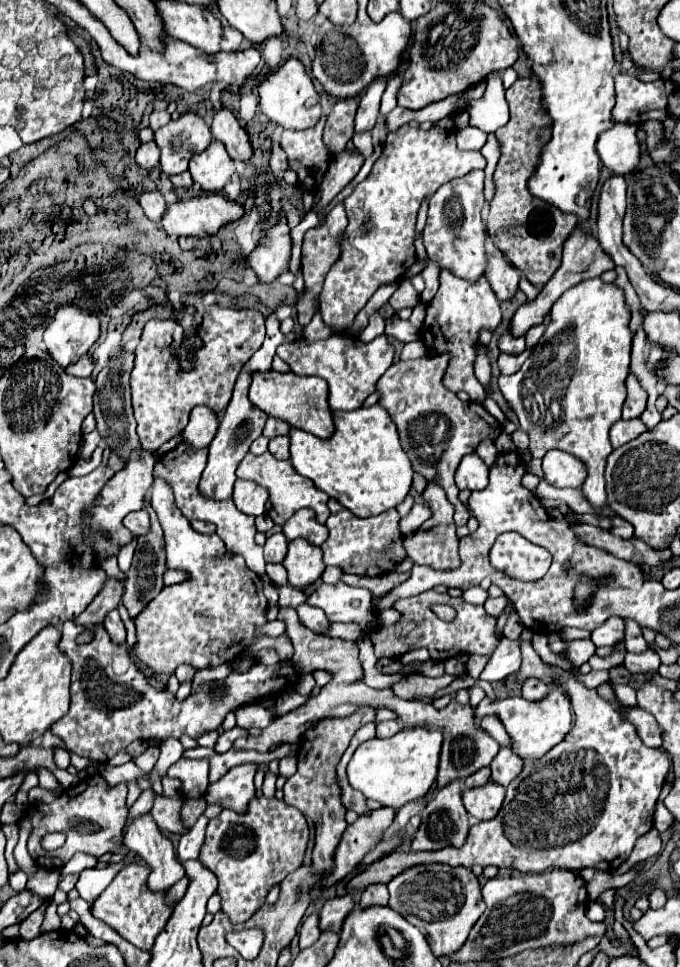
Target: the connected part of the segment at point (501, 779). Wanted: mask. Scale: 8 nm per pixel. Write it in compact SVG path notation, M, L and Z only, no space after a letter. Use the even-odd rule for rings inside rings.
M501 747L495 759L491 761L491 779L503 787L507 787L523 769L523 759L519 755L513 755L509 747Z

